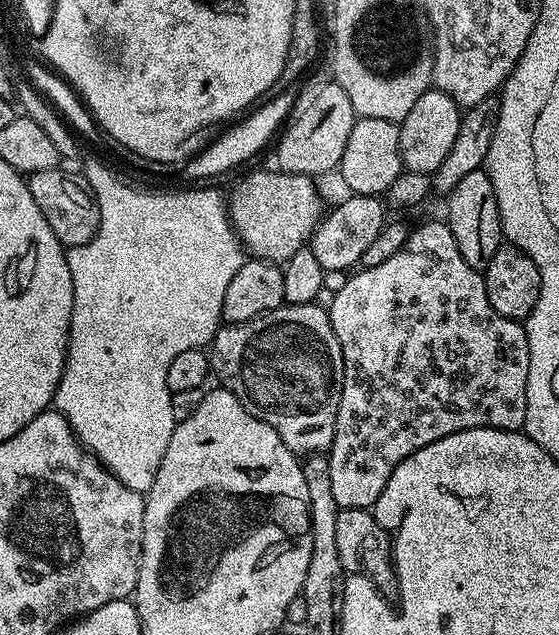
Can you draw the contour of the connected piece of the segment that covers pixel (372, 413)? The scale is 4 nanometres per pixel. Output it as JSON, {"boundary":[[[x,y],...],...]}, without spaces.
{"boundary":[[[422,223],[402,243],[399,251],[391,253],[387,259],[366,267],[363,271],[355,270],[347,278],[344,289],[333,292],[331,303],[328,303],[330,324],[336,333],[336,341],[340,341],[342,360],[344,361],[344,381],[340,409],[336,413],[334,440],[328,452],[330,472],[332,473],[332,493],[336,496],[339,509],[346,507],[373,508],[375,501],[384,493],[384,485],[388,485],[388,477],[416,449],[424,449],[424,445],[432,445],[432,441],[440,441],[440,437],[448,437],[452,433],[460,433],[473,427],[499,427],[505,431],[516,431],[526,426],[526,386],[528,385],[528,337],[526,328],[519,320],[500,317],[496,309],[492,309],[492,301],[488,301],[488,289],[483,272],[479,268],[468,265],[456,245],[456,237],[452,237],[449,223]]]}

